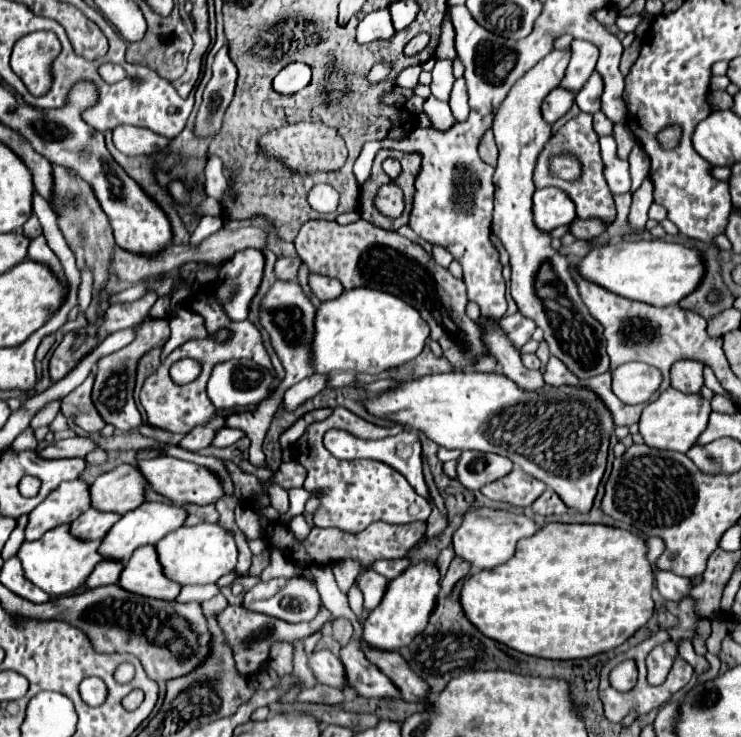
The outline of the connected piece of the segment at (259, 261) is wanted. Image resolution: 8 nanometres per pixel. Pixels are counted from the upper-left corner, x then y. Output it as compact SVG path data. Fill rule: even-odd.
M256 248L240 250L220 272L220 300L228 306L232 320L246 320L250 302L264 278L264 254Z

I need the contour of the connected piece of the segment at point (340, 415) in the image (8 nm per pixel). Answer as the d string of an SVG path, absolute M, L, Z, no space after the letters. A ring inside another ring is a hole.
M342 406L334 408L330 418L322 422L312 422L306 428L304 440L308 444L308 452L298 458L302 466L308 470L304 488L324 490L324 496L320 498L320 510L316 510L316 516L314 516L316 526L330 526L348 534L358 534L376 520L382 520L388 524L410 524L410 522L426 520L430 516L430 504L424 498L420 498L412 490L408 480L392 466L378 460L352 460L352 462L338 460L326 448L322 448L322 436L328 428L348 430L358 438L388 438L404 430L404 426L392 426L392 428L374 426L372 422L366 422L364 418L352 414L348 408L342 408Z

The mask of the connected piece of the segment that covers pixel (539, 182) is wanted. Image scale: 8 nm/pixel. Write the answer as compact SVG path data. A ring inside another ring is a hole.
M580 114L576 118L572 118L566 126L562 126L554 136L552 140L548 142L548 146L542 150L538 162L536 162L536 172L534 172L534 184L536 188L544 188L544 186L556 186L556 188L562 188L574 202L576 202L576 214L578 218L586 220L586 218L600 218L604 222L610 222L614 220L616 216L616 208L614 208L614 198L612 198L612 192L608 190L608 182L604 180L604 162L602 162L602 156L600 156L600 148L598 148L598 134L594 132L592 128L592 116L590 114ZM558 154L572 154L580 166L582 166L582 172L580 172L580 178L578 180L562 180L562 178L554 178L552 172L550 172L550 158L558 156Z

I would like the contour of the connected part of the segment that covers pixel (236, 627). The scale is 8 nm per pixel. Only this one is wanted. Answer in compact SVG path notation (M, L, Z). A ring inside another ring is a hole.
M228 606L228 608L224 608L222 612L216 614L216 622L218 622L218 626L220 626L222 634L224 634L224 640L232 648L236 670L238 670L238 674L248 676L248 678L252 674L256 674L268 662L270 648L272 648L274 642L290 642L292 644L296 640L304 640L304 638L320 632L332 620L334 620L334 616L326 606L320 606L314 620L298 622L298 624L284 622L280 618L272 618L272 616L266 616L266 614L250 612L250 610L244 610L242 606Z

